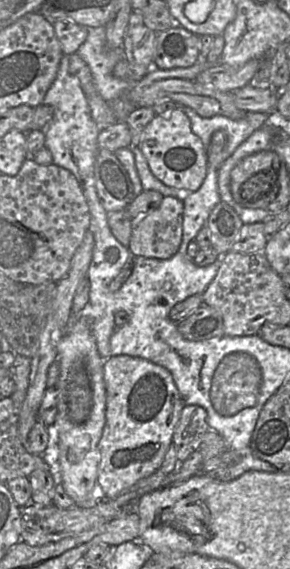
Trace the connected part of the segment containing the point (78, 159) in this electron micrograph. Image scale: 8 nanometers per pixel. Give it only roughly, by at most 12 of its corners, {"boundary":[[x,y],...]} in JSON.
{"boundary":[[63,55],[43,104],[44,146],[80,186],[95,183],[100,128]]}

